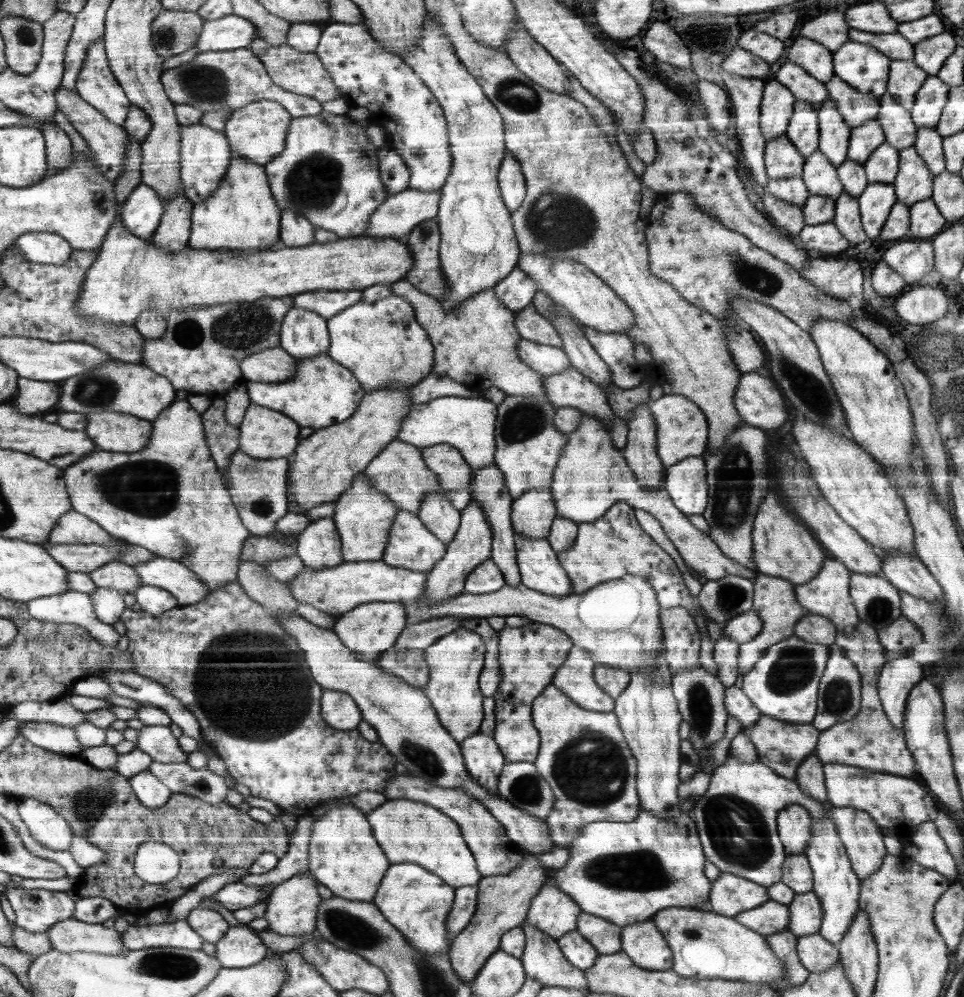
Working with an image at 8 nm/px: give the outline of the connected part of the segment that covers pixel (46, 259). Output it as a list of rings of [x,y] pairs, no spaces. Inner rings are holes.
[[[47,232],[24,233],[12,245],[28,262],[57,265],[64,264],[74,248],[62,235]]]

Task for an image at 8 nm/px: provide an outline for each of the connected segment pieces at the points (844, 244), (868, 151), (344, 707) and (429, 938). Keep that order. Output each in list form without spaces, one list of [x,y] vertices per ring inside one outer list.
[[[832,221],[814,226],[805,225],[798,236],[806,244],[804,248],[820,250],[826,254],[842,253],[850,245]]]
[[[874,119],[851,130],[847,159],[865,163],[868,157],[885,141],[880,123]]]
[[[325,689],[322,696],[322,717],[330,728],[356,729],[363,721],[363,713],[351,695],[339,690]]]
[[[415,862],[391,864],[374,898],[374,904],[392,926],[398,927],[412,947],[426,954],[447,953],[447,917],[455,902],[455,887]]]

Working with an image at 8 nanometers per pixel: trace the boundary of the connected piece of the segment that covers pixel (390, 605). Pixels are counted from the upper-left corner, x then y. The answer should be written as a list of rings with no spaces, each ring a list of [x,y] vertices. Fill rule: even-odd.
[[[374,601],[355,607],[338,619],[332,630],[338,635],[342,644],[354,652],[356,659],[376,662],[384,650],[395,646],[396,641],[402,636],[403,629],[411,623],[407,618],[407,610],[404,610],[405,603]]]

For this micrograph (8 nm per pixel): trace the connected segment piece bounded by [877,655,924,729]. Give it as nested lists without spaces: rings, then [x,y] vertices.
[[[912,656],[886,661],[877,684],[880,704],[894,728],[902,729],[908,694],[924,678],[922,665]]]

